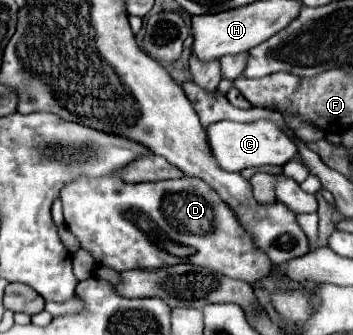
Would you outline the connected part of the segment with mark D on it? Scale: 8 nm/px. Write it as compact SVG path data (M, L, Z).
M118 176L106 178L78 178L68 184L62 194L64 220L68 230L78 238L80 246L90 252L96 264L114 268L116 272L134 270L134 268L162 268L174 264L196 264L214 268L230 278L246 280L254 284L262 276L268 276L272 262L264 252L254 248L252 238L238 224L232 208L220 200L220 196L198 178L180 178L180 180L162 180L162 182L140 182L130 184Z

